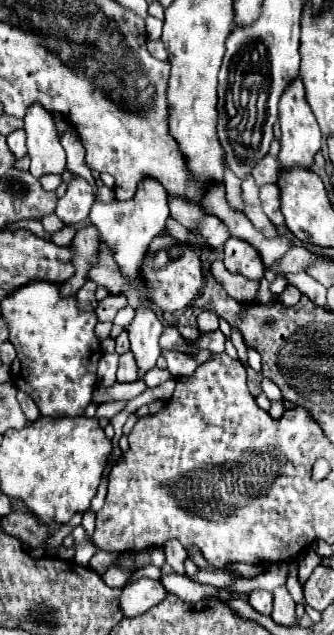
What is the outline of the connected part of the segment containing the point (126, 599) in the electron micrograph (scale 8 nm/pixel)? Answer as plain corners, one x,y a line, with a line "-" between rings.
139,578
135,582
129,582
119,596
119,608
127,618
135,618
155,604
159,604
167,596
165,588
161,586
159,580
149,580
149,578

